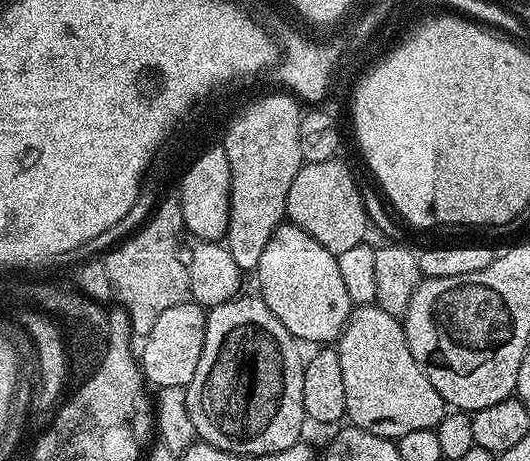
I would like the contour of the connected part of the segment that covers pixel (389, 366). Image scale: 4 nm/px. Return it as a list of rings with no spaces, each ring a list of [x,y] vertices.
[[[357,306],[340,332],[334,349],[342,360],[342,380],[346,387],[347,421],[374,436],[398,439],[421,428],[435,430],[446,413],[443,396],[418,368],[418,360],[406,344],[404,324],[381,306]]]

